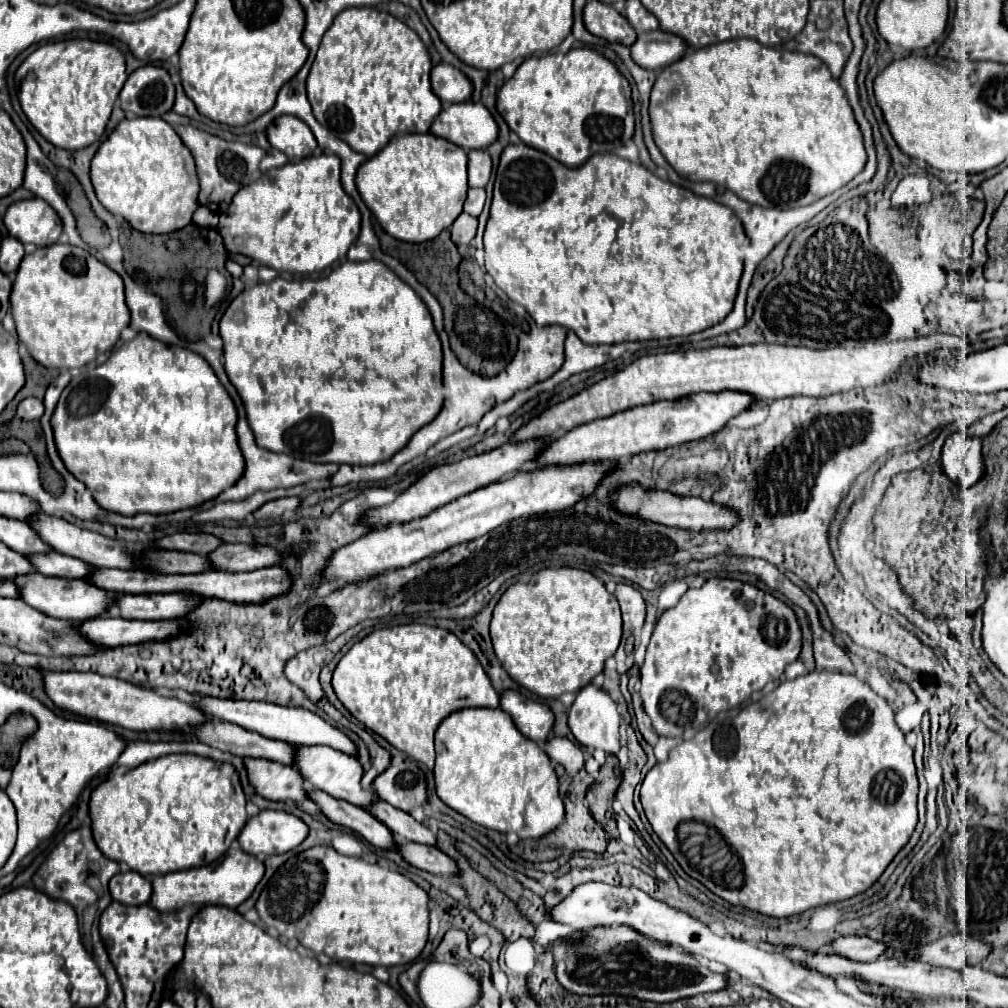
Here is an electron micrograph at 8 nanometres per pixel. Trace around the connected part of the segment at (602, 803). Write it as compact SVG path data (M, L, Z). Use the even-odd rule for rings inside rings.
M607 756L607 762L601 766L599 776L595 784L587 790L587 802L593 818L601 822L601 826L609 832L615 834L615 822L611 816L611 804L615 798L615 792L621 784L621 766L617 756Z

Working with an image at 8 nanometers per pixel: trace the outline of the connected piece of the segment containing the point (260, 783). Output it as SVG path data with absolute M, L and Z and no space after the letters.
M247 758L245 766L249 782L263 798L281 800L281 802L309 800L309 792L305 790L305 780L295 766L283 766L263 758Z

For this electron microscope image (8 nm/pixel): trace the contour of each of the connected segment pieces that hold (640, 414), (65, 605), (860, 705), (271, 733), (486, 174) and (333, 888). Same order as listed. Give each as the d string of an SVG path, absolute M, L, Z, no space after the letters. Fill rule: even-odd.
M697 392L683 400L663 400L647 406L629 408L613 416L593 420L579 428L569 430L567 434L555 438L545 452L537 458L539 464L579 464L579 462L619 462L641 452L663 450L669 446L685 444L691 440L701 440L711 432L725 428L729 418L739 416L749 410L753 398L747 392Z
M33 572L29 576L17 576L15 582L21 588L21 600L25 600L29 606L37 608L39 612L45 612L47 616L73 620L73 622L85 622L85 620L93 620L103 614L109 614L117 598L117 594L105 592L103 588L89 584L87 580L55 578L55 576L43 576L39 572Z
M813 670L795 680L783 680L771 694L743 708L739 716L723 722L713 722L701 732L697 732L691 740L683 740L681 744L677 744L669 752L669 758L665 762L655 764L647 772L641 784L641 804L655 834L671 850L681 868L687 874L691 872L691 878L703 882L713 894L721 896L731 904L745 906L747 910L755 910L765 916L787 918L793 914L801 914L809 908L847 900L865 892L885 872L895 854L909 842L917 826L917 774L913 762L913 748L905 742L903 732L897 728L893 720L893 708L885 702L885 698L877 696L869 688L869 684L861 682L853 674ZM709 868L723 868L723 874L709 874Z
M207 696L203 698L203 712L215 720L237 724L265 738L285 740L297 746L329 746L333 750L339 750L339 752L345 752L357 758L357 746L347 734L343 734L339 728L331 726L329 722L325 722L323 718L319 718L317 714L305 708L289 708L289 706L279 706L279 704L269 704L269 702L251 702L251 700L215 700Z
M473 150L469 156L469 186L485 188L491 178L491 156L487 150Z
M315 846L315 848L309 848L293 858L289 858L275 874L273 878L269 880L269 884L265 886L265 890L261 892L259 900L257 900L257 912L259 912L259 918L265 922L267 928L275 928L281 936L285 938L297 938L301 946L305 946L307 950L313 950L315 954L325 954L329 958L335 958L335 960L347 960L347 962L353 962L353 964L371 964L371 966L385 966L385 968L391 968L391 966L401 966L401 964L409 964L413 962L425 948L427 940L429 940L429 894L417 886L413 880L409 880L407 876L399 874L398 871L393 870L392 864L389 860L382 856L378 856L377 860L373 864L373 853L367 853L369 849L364 849L362 858L349 858L343 854L339 854L335 848L331 846Z

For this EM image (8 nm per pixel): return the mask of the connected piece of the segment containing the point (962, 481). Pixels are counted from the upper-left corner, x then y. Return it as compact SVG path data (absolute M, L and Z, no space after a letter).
M953 432L943 446L941 464L945 474L963 488L971 488L983 474L981 460L981 436L969 436L967 432Z

